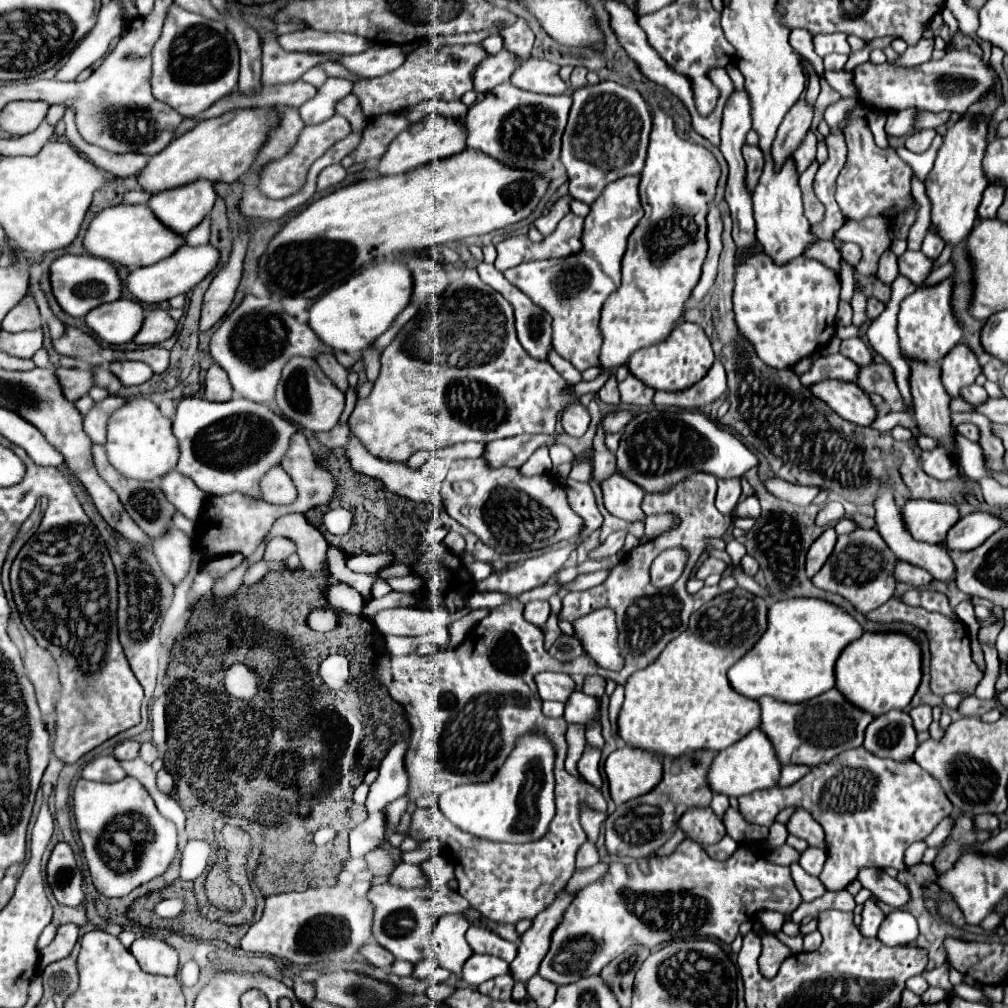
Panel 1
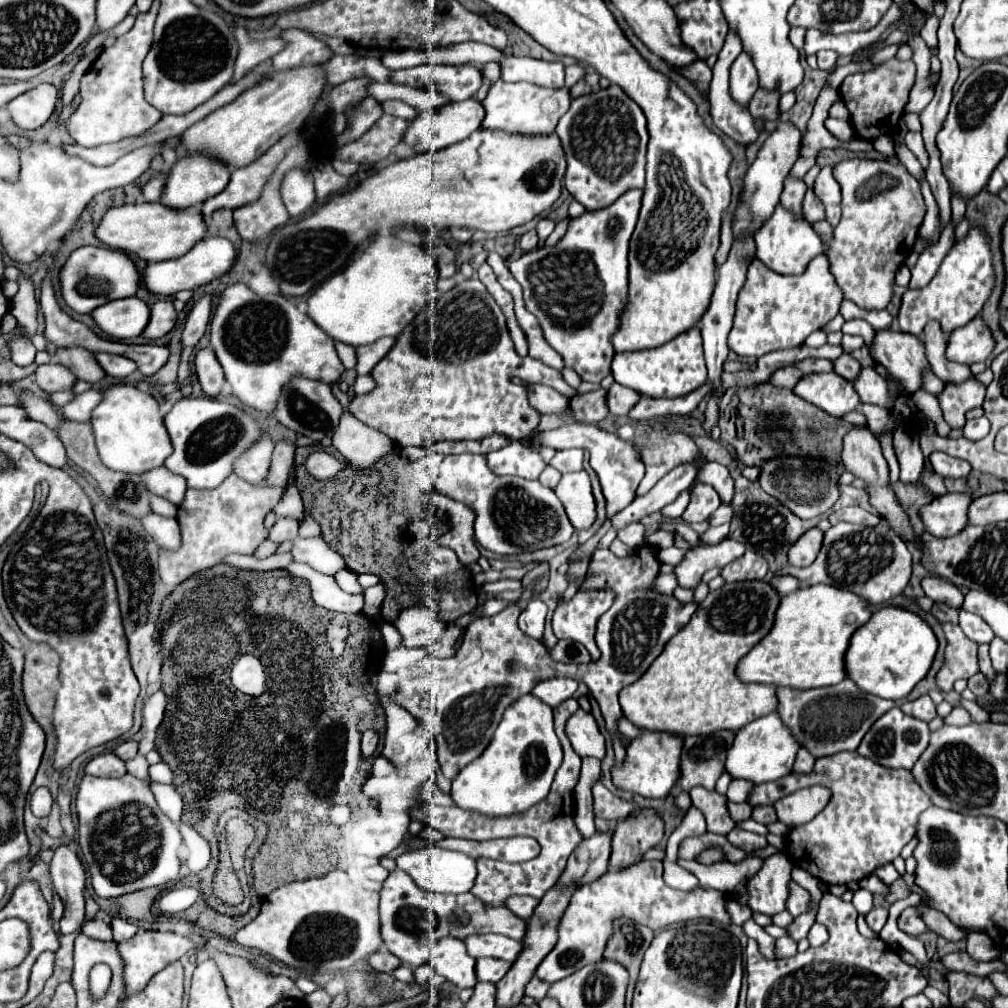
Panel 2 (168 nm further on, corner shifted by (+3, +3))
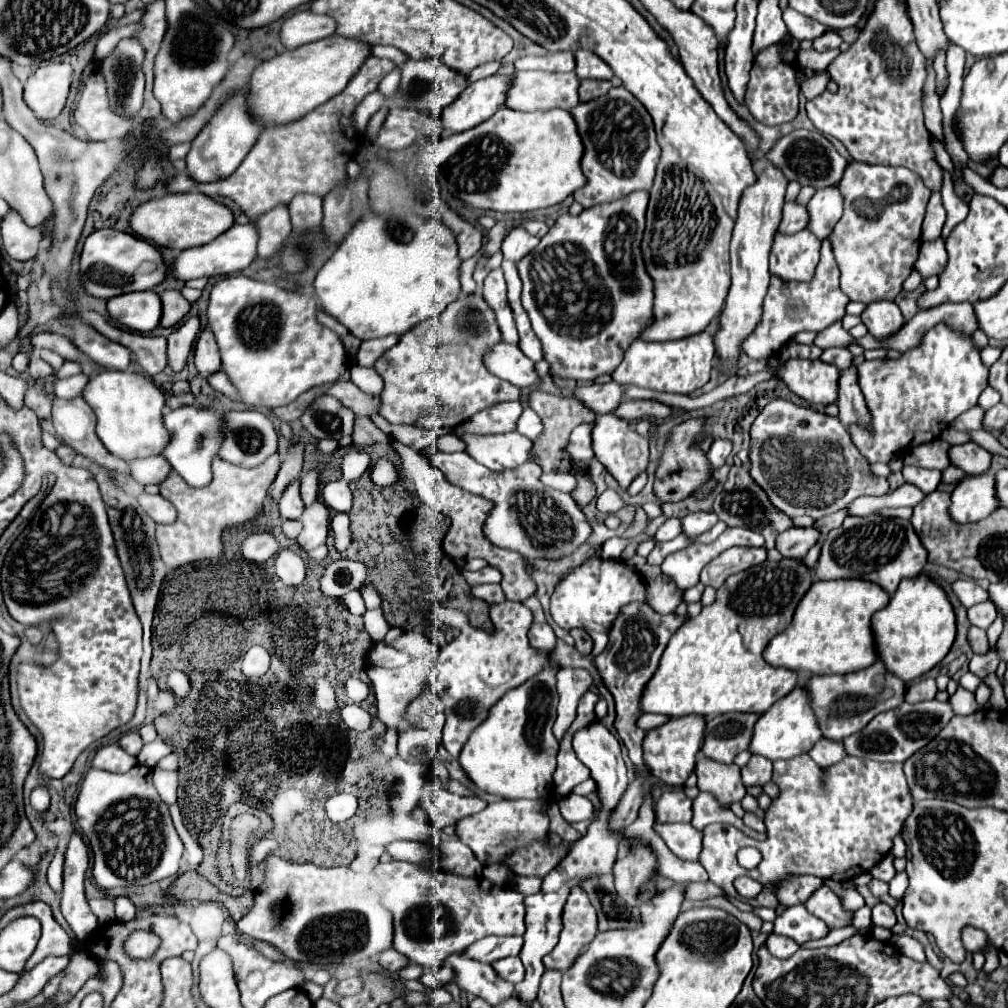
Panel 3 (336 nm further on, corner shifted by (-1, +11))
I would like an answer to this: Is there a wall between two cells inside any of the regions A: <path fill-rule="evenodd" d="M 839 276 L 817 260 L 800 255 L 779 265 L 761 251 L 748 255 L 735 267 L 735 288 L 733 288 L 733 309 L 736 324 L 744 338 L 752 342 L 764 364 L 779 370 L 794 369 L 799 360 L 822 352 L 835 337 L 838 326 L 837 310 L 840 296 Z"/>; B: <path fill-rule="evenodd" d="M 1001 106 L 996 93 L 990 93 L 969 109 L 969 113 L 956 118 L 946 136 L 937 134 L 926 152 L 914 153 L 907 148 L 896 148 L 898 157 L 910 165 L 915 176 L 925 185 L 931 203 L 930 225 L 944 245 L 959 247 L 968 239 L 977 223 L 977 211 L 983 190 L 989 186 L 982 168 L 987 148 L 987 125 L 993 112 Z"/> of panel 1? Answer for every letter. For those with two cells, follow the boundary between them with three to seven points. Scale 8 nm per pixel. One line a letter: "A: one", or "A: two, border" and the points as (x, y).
A: one
B: two, border (943, 136), (933, 165), (926, 174), (923, 183)

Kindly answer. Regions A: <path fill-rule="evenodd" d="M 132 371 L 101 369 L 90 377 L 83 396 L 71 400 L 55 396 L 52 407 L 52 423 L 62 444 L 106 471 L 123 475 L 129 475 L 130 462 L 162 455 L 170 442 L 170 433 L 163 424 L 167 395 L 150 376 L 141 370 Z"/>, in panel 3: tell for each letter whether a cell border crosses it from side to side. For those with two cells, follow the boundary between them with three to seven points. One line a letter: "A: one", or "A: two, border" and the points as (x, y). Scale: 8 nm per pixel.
A: two, border (82, 396), (93, 412), (95, 432), (102, 444), (128, 464)

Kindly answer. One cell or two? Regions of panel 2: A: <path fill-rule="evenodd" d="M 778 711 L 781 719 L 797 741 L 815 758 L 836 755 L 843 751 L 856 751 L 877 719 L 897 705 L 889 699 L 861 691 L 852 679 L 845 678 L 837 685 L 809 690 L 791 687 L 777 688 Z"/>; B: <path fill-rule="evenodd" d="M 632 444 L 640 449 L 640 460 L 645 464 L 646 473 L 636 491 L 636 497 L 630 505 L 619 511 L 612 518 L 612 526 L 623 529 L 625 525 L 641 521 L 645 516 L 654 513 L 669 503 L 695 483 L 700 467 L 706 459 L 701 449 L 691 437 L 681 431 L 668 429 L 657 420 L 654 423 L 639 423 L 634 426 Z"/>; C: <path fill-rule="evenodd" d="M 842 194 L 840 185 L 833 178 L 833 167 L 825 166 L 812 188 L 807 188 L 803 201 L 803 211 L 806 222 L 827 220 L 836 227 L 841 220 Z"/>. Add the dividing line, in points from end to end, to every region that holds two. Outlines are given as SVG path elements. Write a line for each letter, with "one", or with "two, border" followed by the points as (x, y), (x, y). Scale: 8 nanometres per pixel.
A: one
B: two, border (697, 470), (691, 461), (678, 463), (647, 492), (636, 496)
C: two, border (812, 188), (812, 193), (823, 207), (825, 219)

